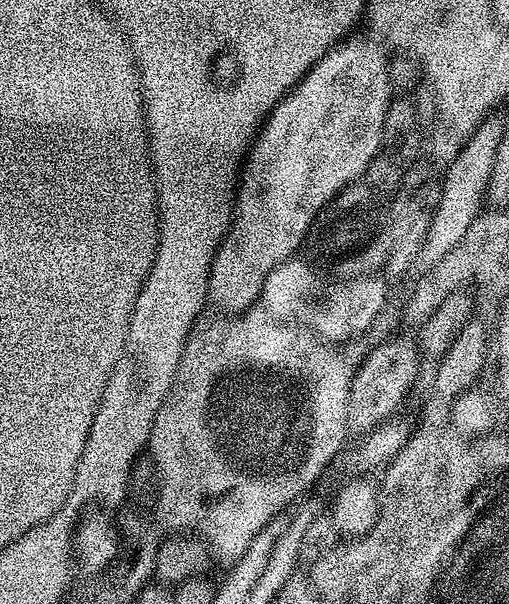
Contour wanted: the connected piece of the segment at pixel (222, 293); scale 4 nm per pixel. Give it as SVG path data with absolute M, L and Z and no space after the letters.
M356 34L341 39L304 72L292 90L272 108L272 128L268 135L261 134L255 140L254 150L258 158L254 162L268 173L268 211L234 211L232 222L224 240L216 248L216 256L212 258L212 267L208 270L208 289L213 304L229 303L232 306L229 308L236 313L257 306L264 294L264 282L270 269L285 259L293 258L299 252L296 250L301 250L316 214L339 191L349 186L355 175L356 178L363 176L370 161L381 154L384 142L382 125L390 102L389 56L384 55L385 48L371 34Z

